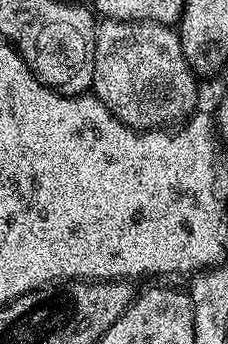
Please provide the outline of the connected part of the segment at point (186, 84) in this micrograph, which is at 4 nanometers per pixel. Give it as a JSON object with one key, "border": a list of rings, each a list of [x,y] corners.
{"border":[[[103,19],[97,25],[92,92],[128,127],[139,131],[161,129],[189,117],[197,109],[196,82],[182,52],[180,35],[173,27],[112,19]]]}

